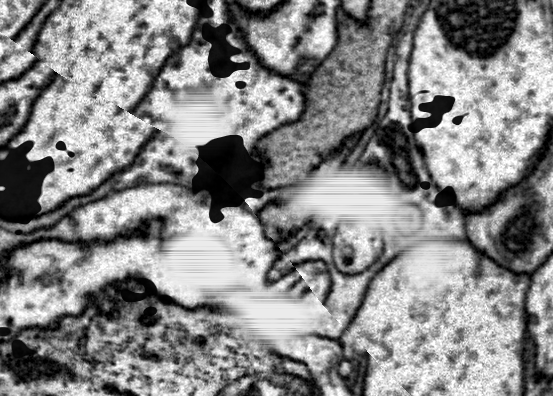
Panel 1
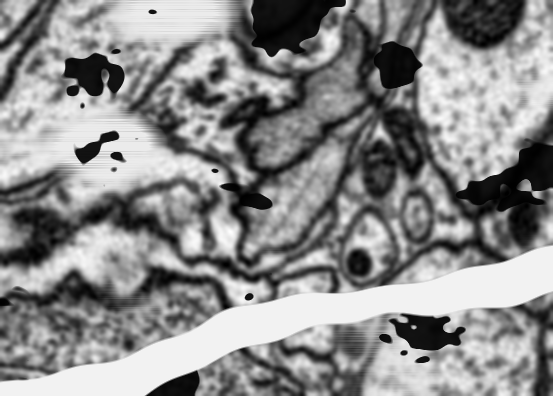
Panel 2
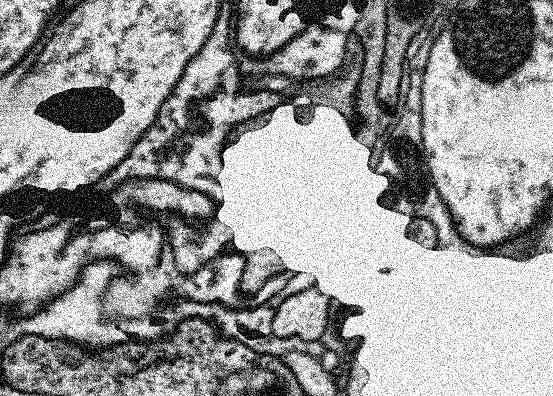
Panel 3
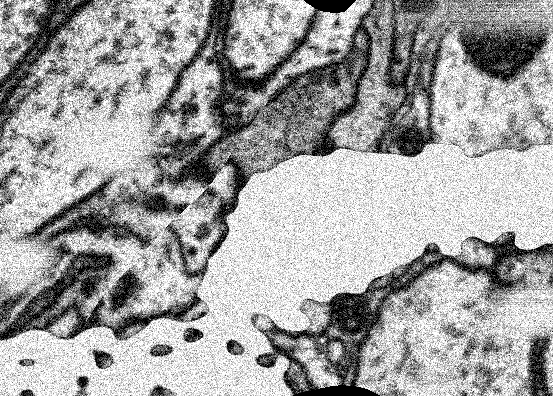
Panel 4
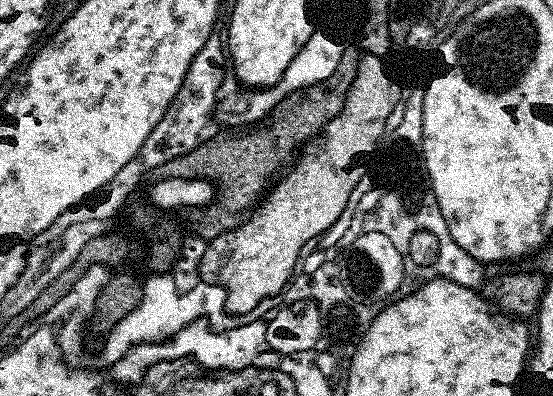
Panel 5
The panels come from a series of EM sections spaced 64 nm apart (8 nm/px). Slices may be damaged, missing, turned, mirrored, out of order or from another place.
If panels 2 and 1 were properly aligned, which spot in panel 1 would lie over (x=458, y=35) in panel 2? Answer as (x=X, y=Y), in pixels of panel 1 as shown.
(x=452, y=51)

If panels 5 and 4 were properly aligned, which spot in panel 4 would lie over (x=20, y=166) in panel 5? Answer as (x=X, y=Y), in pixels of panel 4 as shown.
(x=12, y=177)

